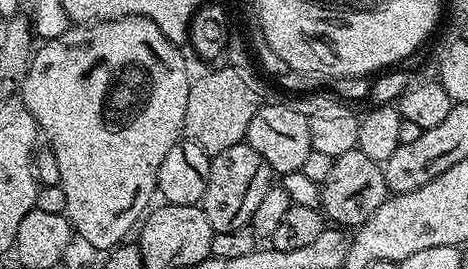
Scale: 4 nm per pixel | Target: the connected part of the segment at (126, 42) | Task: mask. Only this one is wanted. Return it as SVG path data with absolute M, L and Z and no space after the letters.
M139 16L117 18L113 22L77 24L67 32L63 32L63 36L50 38L41 44L41 47L39 45L36 47L29 71L26 78L22 80L19 100L27 108L27 112L31 112L44 141L45 138L49 141L46 142L48 149L53 151L55 160L59 164L59 176L61 177L59 187L65 193L64 215L68 218L76 237L87 240L88 243L93 244L102 252L108 252L113 247L120 246L130 237L129 229L133 225L136 227L142 221L143 215L150 209L149 201L152 200L153 194L155 198L158 193L157 173L159 172L159 164L163 164L163 156L167 156L167 152L171 152L171 148L182 137L185 129L185 113L187 112L191 77L189 78L189 70L185 67L184 56L177 50L180 50L178 43L167 40L167 36L163 36L163 32L159 32L155 23Z

